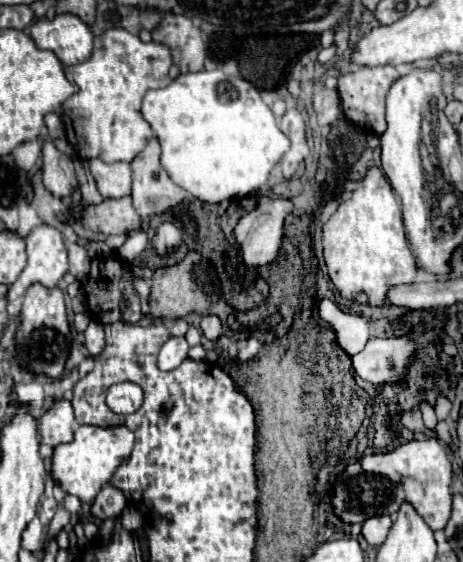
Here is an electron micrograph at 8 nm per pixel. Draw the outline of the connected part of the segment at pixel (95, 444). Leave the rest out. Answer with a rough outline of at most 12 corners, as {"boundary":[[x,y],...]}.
{"boundary":[[78,426],[52,478],[92,502],[128,460],[128,426]]}

